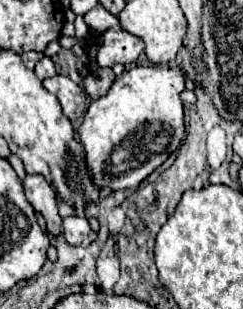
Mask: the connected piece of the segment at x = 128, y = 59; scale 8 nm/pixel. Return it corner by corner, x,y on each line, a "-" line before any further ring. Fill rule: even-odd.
107,30
103,32
103,42
97,52
99,66
115,66
115,64
131,64
145,50
141,38
125,32
125,30

